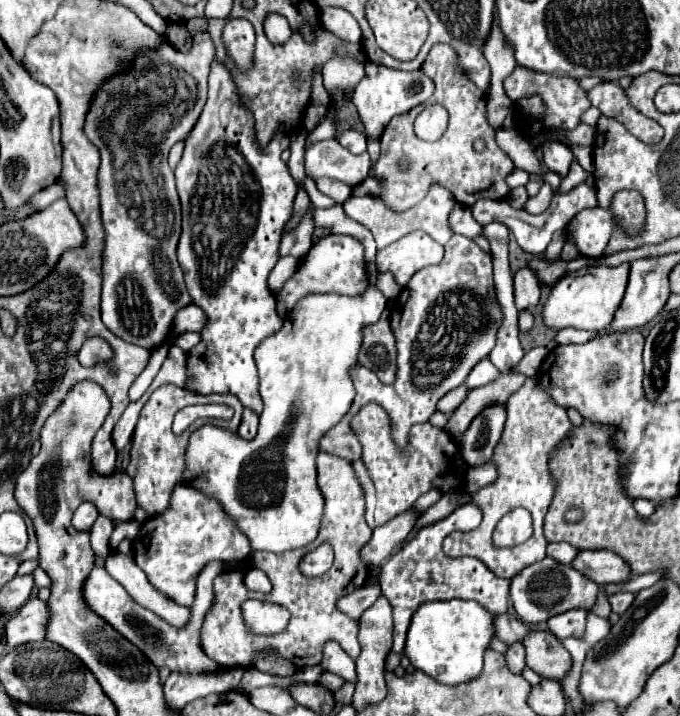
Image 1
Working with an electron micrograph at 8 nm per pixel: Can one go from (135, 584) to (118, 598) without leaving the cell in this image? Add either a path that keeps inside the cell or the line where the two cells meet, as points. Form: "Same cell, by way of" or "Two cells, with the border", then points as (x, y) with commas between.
Two cells, with the border (103, 562), (105, 570), (127, 590), (129, 596), (137, 604), (153, 611), (171, 626), (178, 629), (184, 628), (189, 623), (189, 609)

